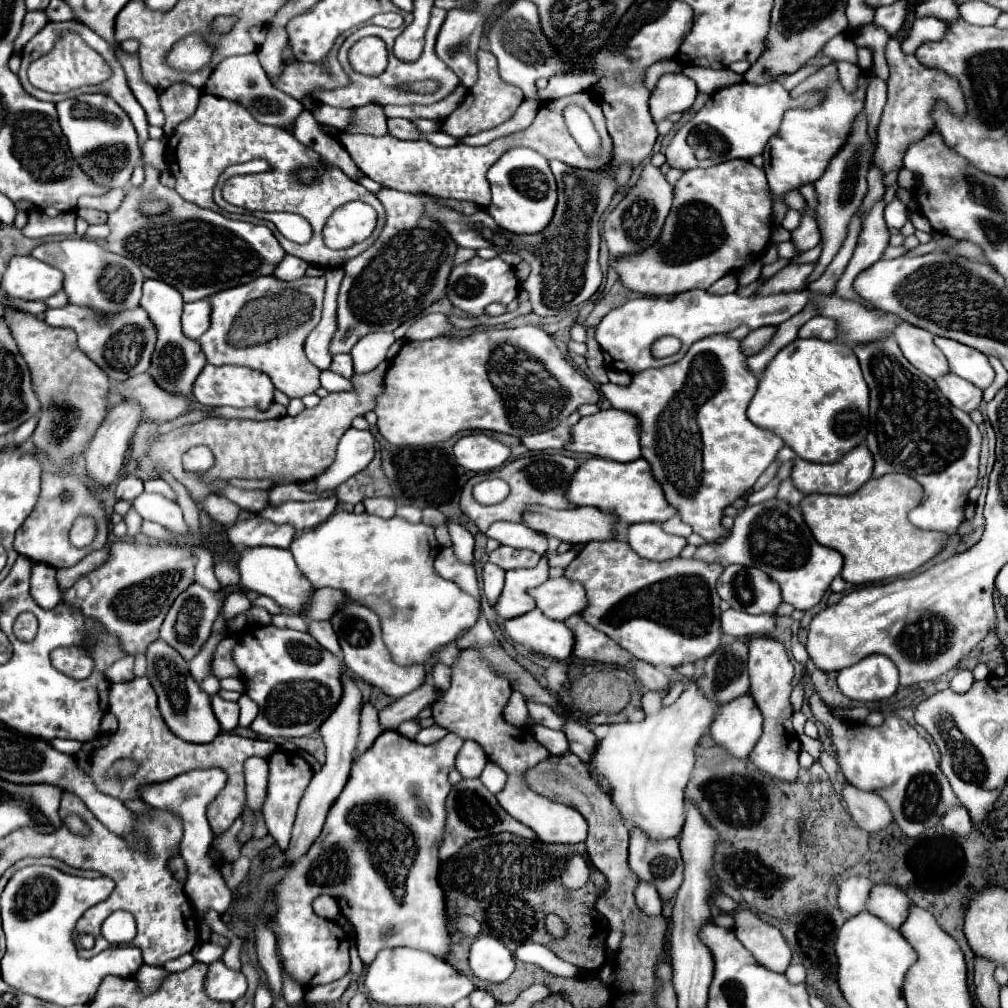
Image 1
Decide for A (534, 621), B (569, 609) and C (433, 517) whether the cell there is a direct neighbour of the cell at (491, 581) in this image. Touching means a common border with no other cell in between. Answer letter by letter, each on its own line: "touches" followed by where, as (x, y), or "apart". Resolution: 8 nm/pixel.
A: apart
B: apart
C: apart

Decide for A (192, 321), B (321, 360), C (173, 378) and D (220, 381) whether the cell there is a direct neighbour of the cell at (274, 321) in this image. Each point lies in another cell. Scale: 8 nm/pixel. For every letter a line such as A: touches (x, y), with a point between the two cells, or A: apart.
A: touches (209, 318)
B: touches (314, 326)
C: touches (202, 351)
D: touches (246, 367)

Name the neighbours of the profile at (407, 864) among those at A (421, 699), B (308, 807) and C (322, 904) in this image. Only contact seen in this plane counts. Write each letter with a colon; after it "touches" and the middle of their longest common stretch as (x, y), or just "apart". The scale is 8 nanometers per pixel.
A: touches (390, 729)
B: touches (327, 814)
C: touches (323, 917)

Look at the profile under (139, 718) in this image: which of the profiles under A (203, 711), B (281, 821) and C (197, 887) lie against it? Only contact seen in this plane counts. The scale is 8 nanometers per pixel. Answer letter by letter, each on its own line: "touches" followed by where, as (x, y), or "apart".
A: touches (166, 723)
B: touches (273, 753)
C: touches (189, 771)

